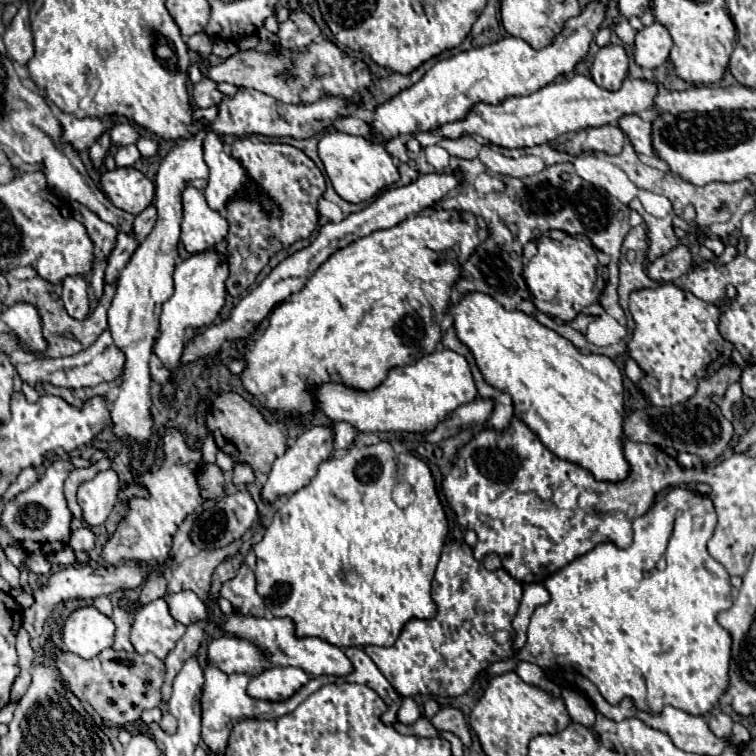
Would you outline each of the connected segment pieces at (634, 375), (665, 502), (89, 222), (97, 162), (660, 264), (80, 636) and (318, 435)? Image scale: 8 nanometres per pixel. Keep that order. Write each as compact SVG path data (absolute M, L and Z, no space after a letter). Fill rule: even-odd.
M627 358L623 372L633 383L637 383L644 376L644 372L638 367L637 363L630 358Z
M685 487L671 488L650 507L648 513L634 519L634 541L628 549L602 543L588 551L588 555L582 555L582 569L578 567L578 559L574 559L544 581L544 587L550 593L550 603L534 611L526 645L512 661L492 663L488 667L488 677L514 671L516 661L530 661L542 669L570 665L588 677L610 705L618 705L622 699L632 699L636 709L652 715L660 713L660 709L666 705L696 717L706 715L728 689L728 657L732 647L732 637L728 637L728 631L716 621L720 611L732 607L732 585L726 569L706 549L714 527L716 515L709 496L689 491ZM664 549L666 569L660 571L656 563L664 557Z
M76 201L72 203L72 215L74 215L76 221L80 221L86 227L86 231L92 237L92 243L94 243L90 285L94 289L96 299L100 299L102 291L104 291L104 271L106 271L106 265L108 265L108 257L110 257L112 249L116 247L118 231L110 223L104 223L88 207L84 207L84 205L76 203Z
M104 133L92 147L90 147L90 161L96 169L102 169L104 165L104 159L110 155L110 135Z
M680 243L662 257L658 257L650 267L648 267L648 277L656 281L678 281L682 275L688 273L692 267L692 253L690 247Z
M84 607L70 613L62 625L64 649L84 659L92 659L114 645L114 623L96 607Z
M314 425L308 431L304 431L288 449L282 457L278 457L268 473L268 481L262 489L262 497L272 503L278 497L290 497L292 493L296 493L298 489L302 489L304 485L308 485L308 481L318 473L320 463L324 463L326 459L332 457L334 451L334 429L326 427L326 425Z

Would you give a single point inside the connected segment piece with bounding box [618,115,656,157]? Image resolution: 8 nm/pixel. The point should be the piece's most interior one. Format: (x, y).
(639, 131)

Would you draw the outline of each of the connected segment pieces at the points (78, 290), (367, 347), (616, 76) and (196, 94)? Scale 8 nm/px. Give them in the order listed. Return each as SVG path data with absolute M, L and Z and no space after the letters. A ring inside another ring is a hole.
M72 275L66 277L62 281L62 301L64 307L68 311L70 317L82 321L84 317L88 317L90 313L90 305L88 305L88 279L80 277L80 275Z
M456 213L448 221L416 215L392 229L376 231L368 237L360 237L344 249L338 249L316 269L302 291L270 313L268 329L258 329L248 339L244 355L246 369L242 373L244 387L262 399L268 409L300 413L304 419L310 419L314 409L312 397L304 393L304 381L342 381L354 389L374 389L380 381L384 381L388 369L408 365L408 357L418 359L436 349L442 337L440 323L450 305L450 291L460 279L464 261L468 261L476 247L486 239L488 229L480 227L476 215L472 213ZM418 221L424 221L422 231ZM414 299L420 301L416 311L410 305Z
M620 45L600 47L596 57L594 57L590 73L596 85L600 85L600 87L604 87L608 91L620 89L622 81L628 75L626 51Z
M202 79L192 87L192 101L196 107L212 107L222 99L222 93L216 89L216 83Z

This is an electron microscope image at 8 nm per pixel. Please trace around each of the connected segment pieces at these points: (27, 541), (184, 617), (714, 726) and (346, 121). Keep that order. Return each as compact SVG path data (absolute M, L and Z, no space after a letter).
M64 457L50 463L44 475L24 493L16 495L2 513L2 525L12 533L12 537L30 553L52 553L64 549L70 541L70 521L72 513L66 507L66 499L62 493L64 479L70 475L74 465Z
M180 591L174 593L172 597L164 597L168 601L168 611L172 613L172 617L176 621L180 621L182 625L190 625L198 619L206 619L208 617L208 607L202 599L196 597L196 593L192 591Z
M720 711L712 713L706 723L708 723L710 731L712 731L714 735L720 735L720 737L726 737L726 735L732 731L732 719L730 719L728 715L720 713Z
M338 117L334 121L334 127L342 133L348 133L348 135L360 135L364 139L372 139L370 125L362 119L356 119L356 117Z

